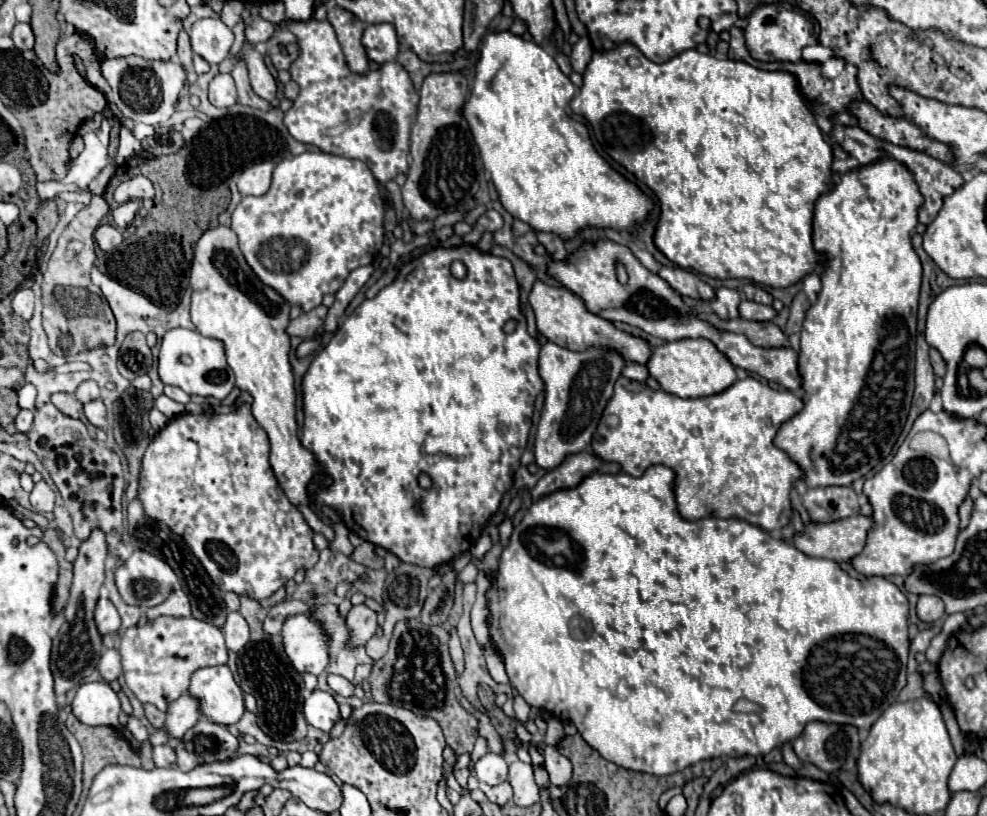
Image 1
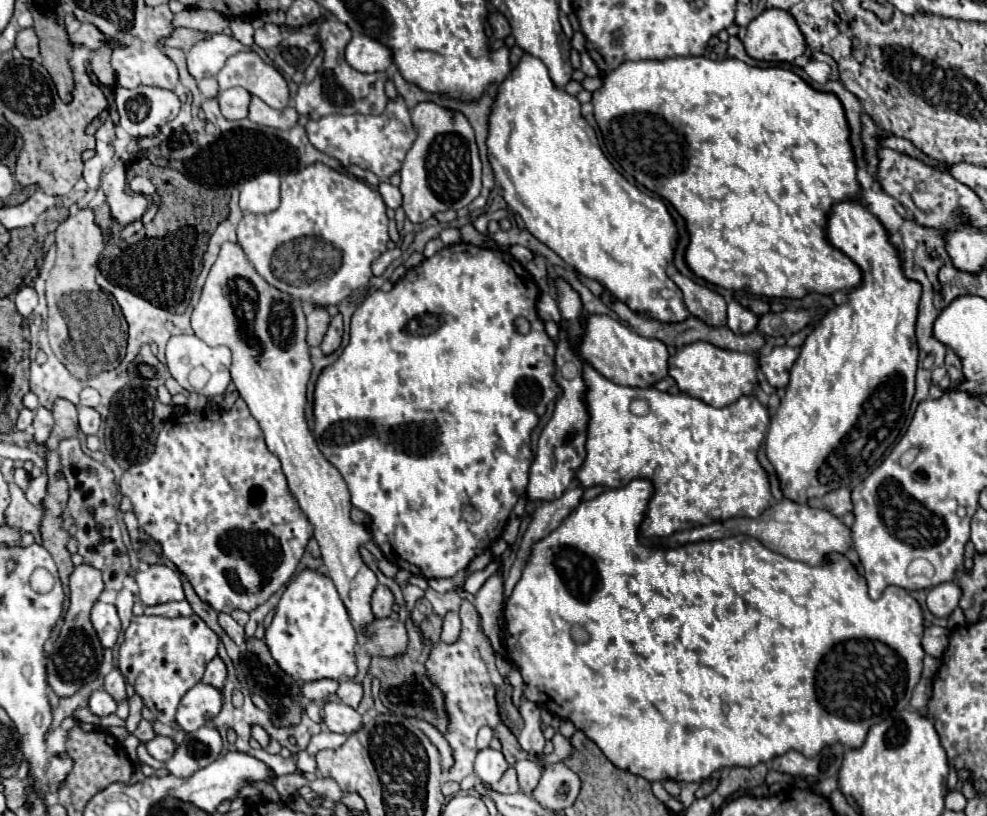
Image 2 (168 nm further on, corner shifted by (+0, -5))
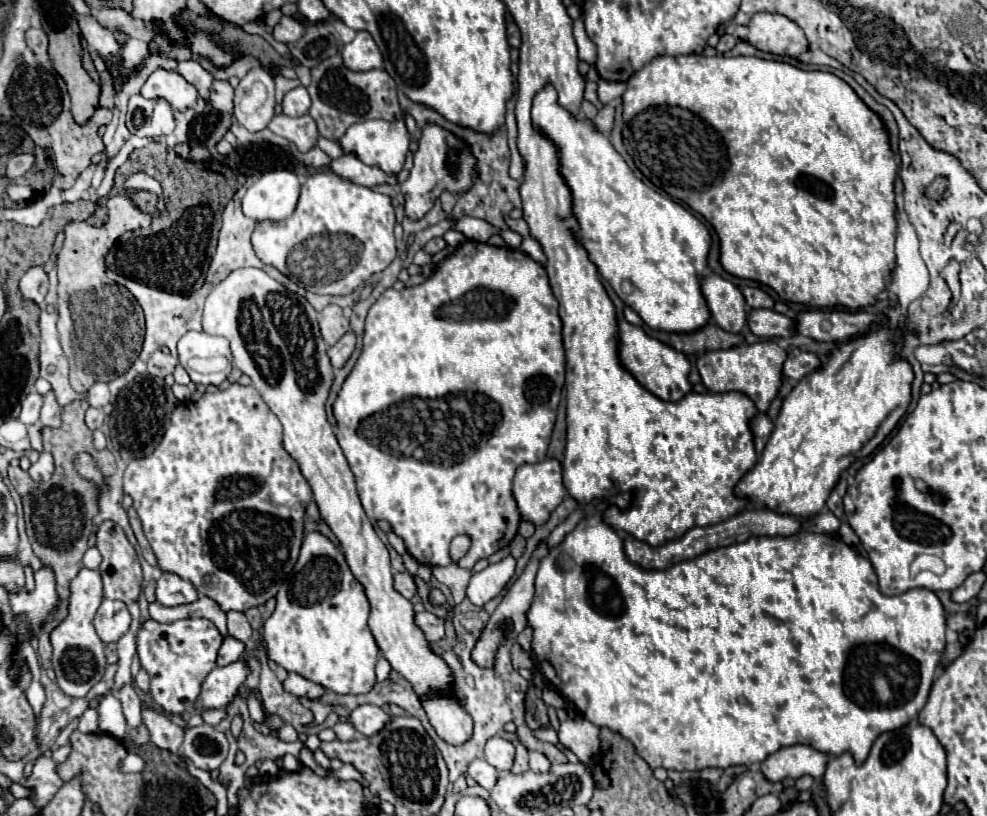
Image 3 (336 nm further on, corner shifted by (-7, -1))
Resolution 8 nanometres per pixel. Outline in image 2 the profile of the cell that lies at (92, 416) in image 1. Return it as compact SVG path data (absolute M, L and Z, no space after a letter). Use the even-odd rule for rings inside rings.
M79 408L79 428L83 434L97 434L101 424L99 412L93 408Z

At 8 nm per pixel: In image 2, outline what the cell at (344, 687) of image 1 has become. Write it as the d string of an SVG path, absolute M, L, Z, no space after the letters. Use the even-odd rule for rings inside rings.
M325 678L325 680L315 680L315 682L307 682L307 684L301 684L301 694L307 698L307 700L313 700L313 702L325 702L327 696L335 694L337 690L337 682Z

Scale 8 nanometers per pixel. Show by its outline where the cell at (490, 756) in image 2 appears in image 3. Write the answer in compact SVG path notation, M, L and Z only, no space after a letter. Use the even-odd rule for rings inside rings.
M494 736L486 742L484 758L488 764L492 764L498 772L510 772L514 762L514 744L510 740L504 740L500 736Z

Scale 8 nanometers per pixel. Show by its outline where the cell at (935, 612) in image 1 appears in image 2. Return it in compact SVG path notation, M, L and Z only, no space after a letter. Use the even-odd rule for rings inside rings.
M943 582L929 590L927 594L927 606L935 616L949 616L961 600L963 592L957 582Z

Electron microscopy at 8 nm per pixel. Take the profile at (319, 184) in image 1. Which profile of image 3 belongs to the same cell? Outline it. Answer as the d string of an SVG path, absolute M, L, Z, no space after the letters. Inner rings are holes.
M316 172L302 184L298 206L288 220L256 224L252 246L264 264L302 282L310 292L348 296L396 258L394 226L388 194L358 186L334 172Z

